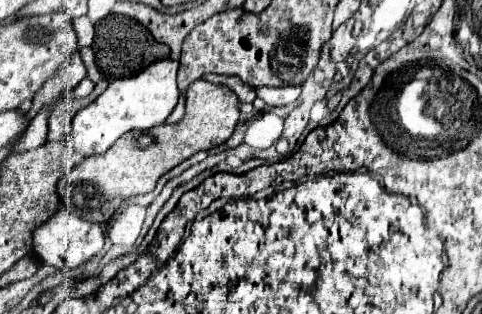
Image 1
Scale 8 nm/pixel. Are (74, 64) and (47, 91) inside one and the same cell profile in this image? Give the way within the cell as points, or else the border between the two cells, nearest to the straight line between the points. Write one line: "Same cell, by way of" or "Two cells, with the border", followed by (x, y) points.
Same cell, by way of (64, 82)

